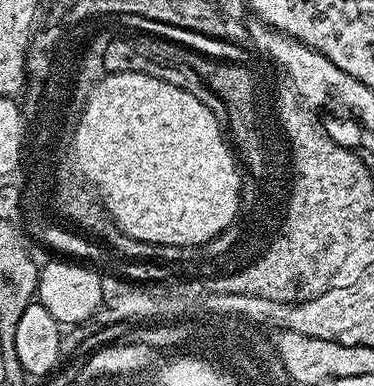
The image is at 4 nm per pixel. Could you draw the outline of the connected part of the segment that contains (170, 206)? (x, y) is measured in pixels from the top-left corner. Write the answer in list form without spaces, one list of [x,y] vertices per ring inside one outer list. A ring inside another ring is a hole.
[[[115,70],[104,77],[102,82],[87,95],[87,99],[82,101],[82,109],[77,117],[79,117],[79,121],[75,124],[74,167],[78,169],[84,180],[88,180],[100,192],[104,209],[107,210],[114,221],[114,227],[118,228],[120,233],[145,243],[189,247],[207,244],[215,236],[223,235],[224,231],[236,223],[236,221],[234,222],[235,215],[239,216],[241,212],[241,183],[239,184],[241,168],[232,149],[227,149],[227,144],[223,141],[223,132],[219,129],[222,128],[220,120],[213,118],[209,106],[205,106],[205,102],[197,102],[197,98],[193,98],[193,94],[189,94],[177,86],[169,86],[169,82],[161,82],[143,72]]]

